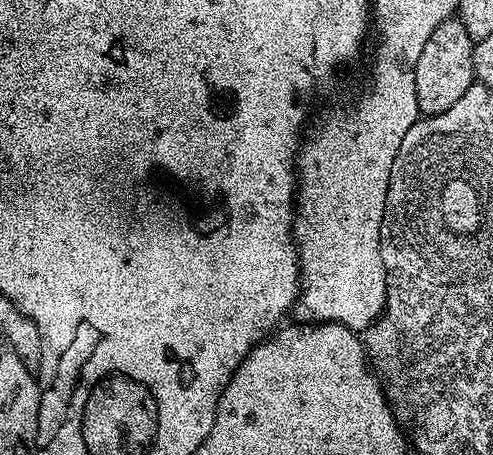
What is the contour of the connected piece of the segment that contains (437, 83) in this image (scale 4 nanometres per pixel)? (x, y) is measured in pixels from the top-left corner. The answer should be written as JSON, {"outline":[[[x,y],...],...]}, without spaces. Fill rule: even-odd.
{"outline":[[[450,18],[439,22],[439,26],[435,26],[431,38],[427,38],[423,46],[423,54],[419,54],[419,66],[415,66],[415,98],[419,102],[419,113],[422,117],[443,114],[443,110],[451,110],[451,106],[455,106],[455,102],[459,102],[459,98],[463,98],[463,94],[467,94],[467,90],[475,83],[474,45],[471,34],[467,34],[460,18]]]}

